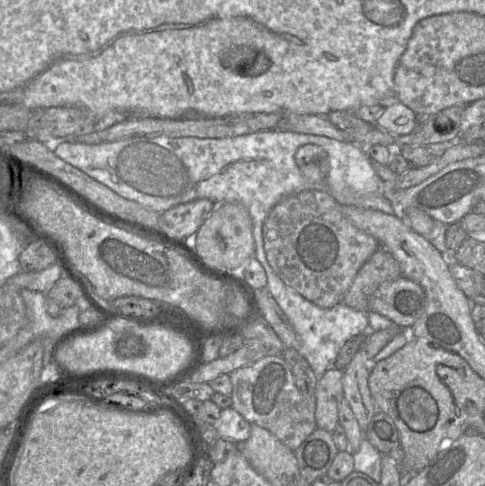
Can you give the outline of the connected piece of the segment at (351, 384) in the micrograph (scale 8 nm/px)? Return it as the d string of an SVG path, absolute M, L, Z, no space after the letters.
M364 348L359 349L344 370L343 375L344 398L353 411L363 433L377 412L368 386L371 360L367 358Z

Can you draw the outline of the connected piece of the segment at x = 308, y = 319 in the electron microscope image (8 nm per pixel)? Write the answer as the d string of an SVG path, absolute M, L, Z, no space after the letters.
M255 247L254 257L265 270L267 290L283 310L300 339L301 345L298 352L307 360L317 378L321 378L327 369L334 367L339 349L349 338L369 331L397 329L389 318L374 311L359 311L343 302L331 308L321 308L313 304L275 274L267 261L264 248Z

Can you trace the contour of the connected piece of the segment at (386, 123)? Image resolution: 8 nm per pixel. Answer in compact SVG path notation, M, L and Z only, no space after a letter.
M397 101L383 109L375 126L391 135L403 135L413 132L417 123L417 114L405 104Z

